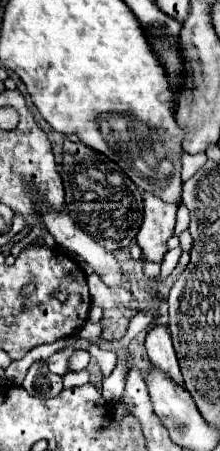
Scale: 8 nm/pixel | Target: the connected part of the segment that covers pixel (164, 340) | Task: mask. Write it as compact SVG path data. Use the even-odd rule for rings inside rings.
M155 326L147 334L145 346L147 346L147 354L149 354L151 364L155 368L161 368L169 378L177 380L177 384L183 386L181 368L179 368L179 362L177 362L175 350L173 350L173 342L171 342L171 336L169 336L167 328L165 326Z

